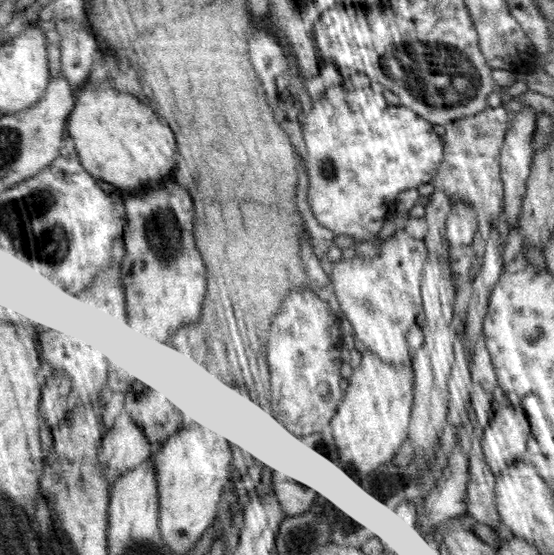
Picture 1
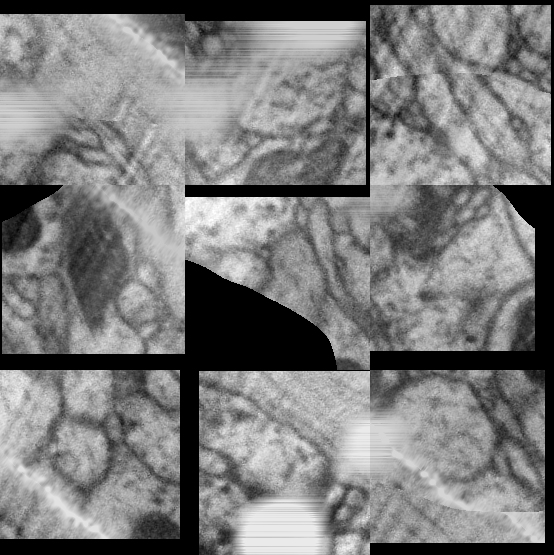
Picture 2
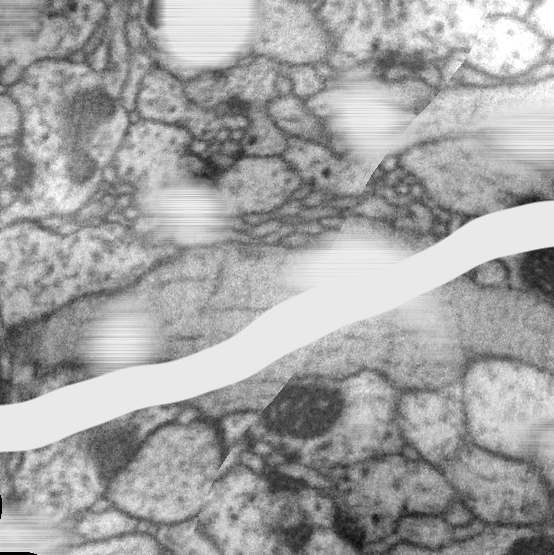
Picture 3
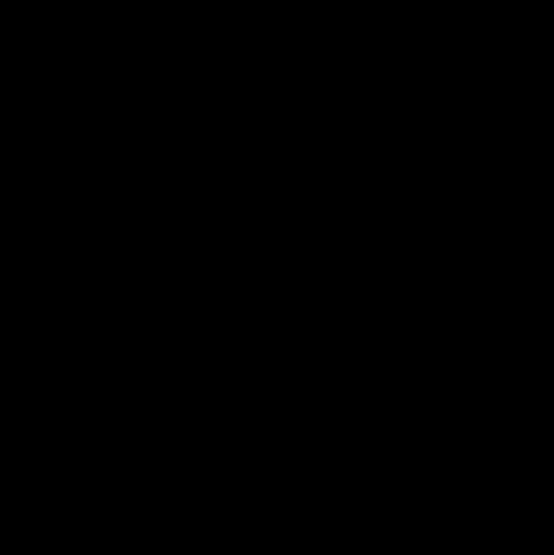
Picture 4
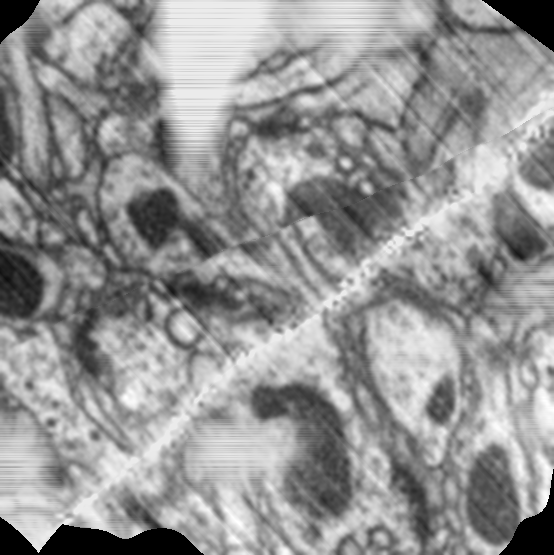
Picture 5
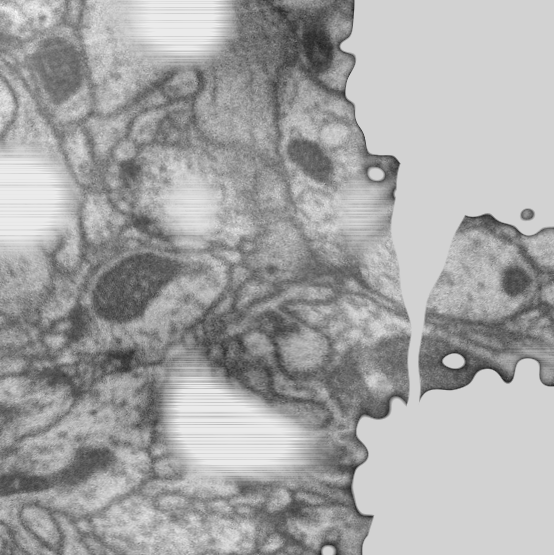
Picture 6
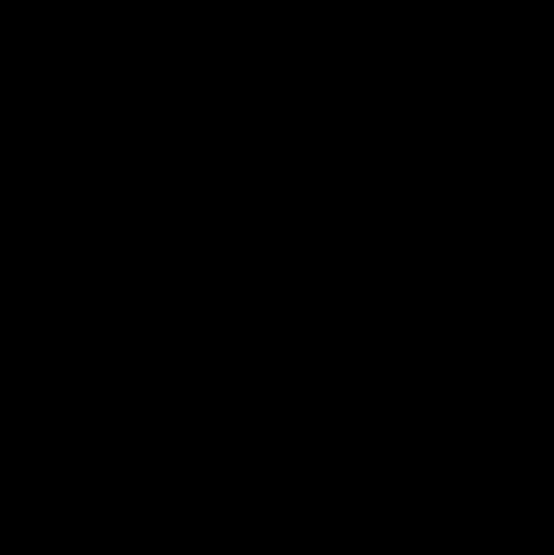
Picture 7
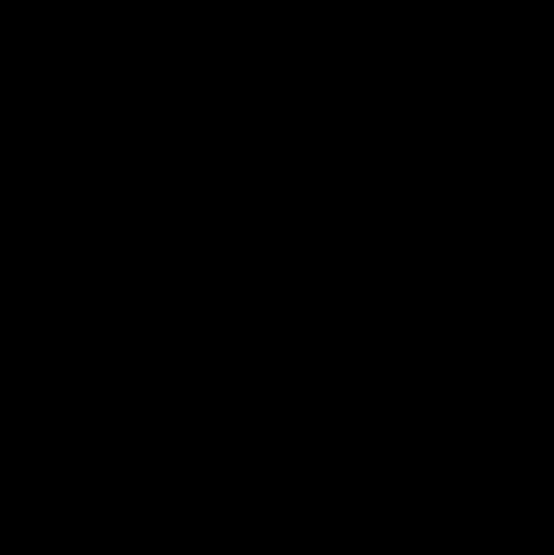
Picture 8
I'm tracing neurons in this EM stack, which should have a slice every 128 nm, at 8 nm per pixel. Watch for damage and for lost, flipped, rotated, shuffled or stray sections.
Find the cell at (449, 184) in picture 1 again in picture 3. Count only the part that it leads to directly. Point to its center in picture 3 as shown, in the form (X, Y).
(255, 85)

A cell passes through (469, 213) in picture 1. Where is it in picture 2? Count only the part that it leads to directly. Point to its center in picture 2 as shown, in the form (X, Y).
(369, 233)

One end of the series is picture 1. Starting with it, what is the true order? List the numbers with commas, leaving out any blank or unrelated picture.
1, 2, 3, 6, 5

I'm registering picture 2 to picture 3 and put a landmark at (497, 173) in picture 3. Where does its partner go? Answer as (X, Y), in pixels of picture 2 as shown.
(80, 325)

